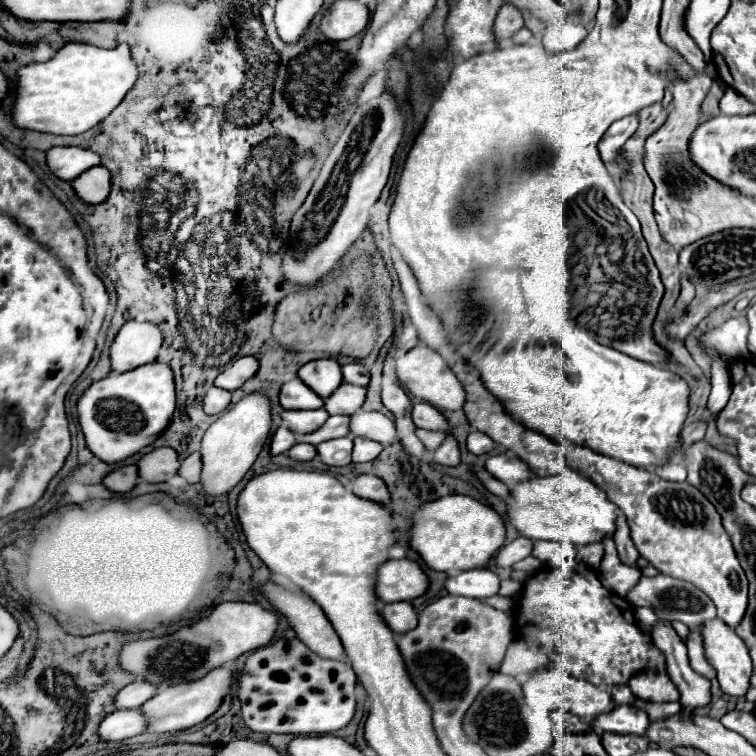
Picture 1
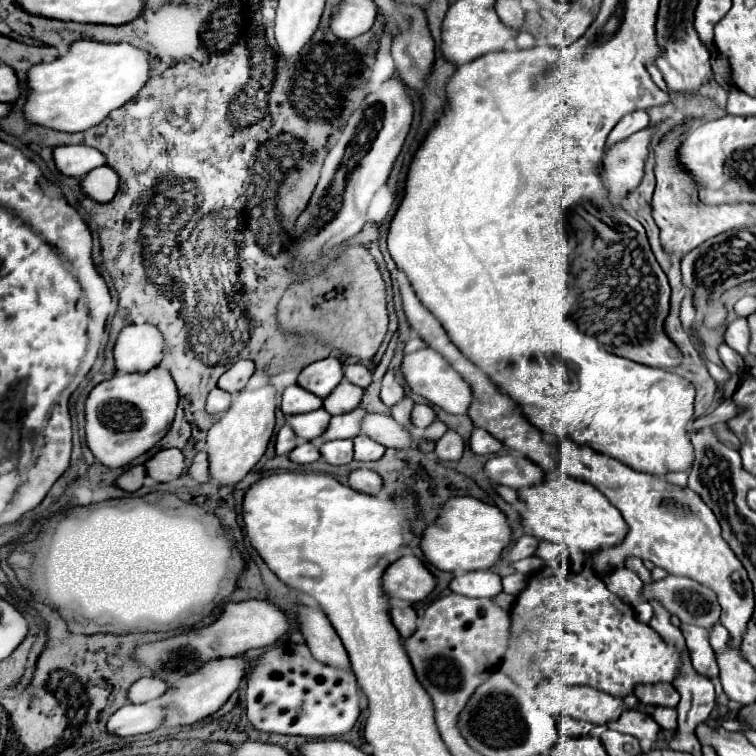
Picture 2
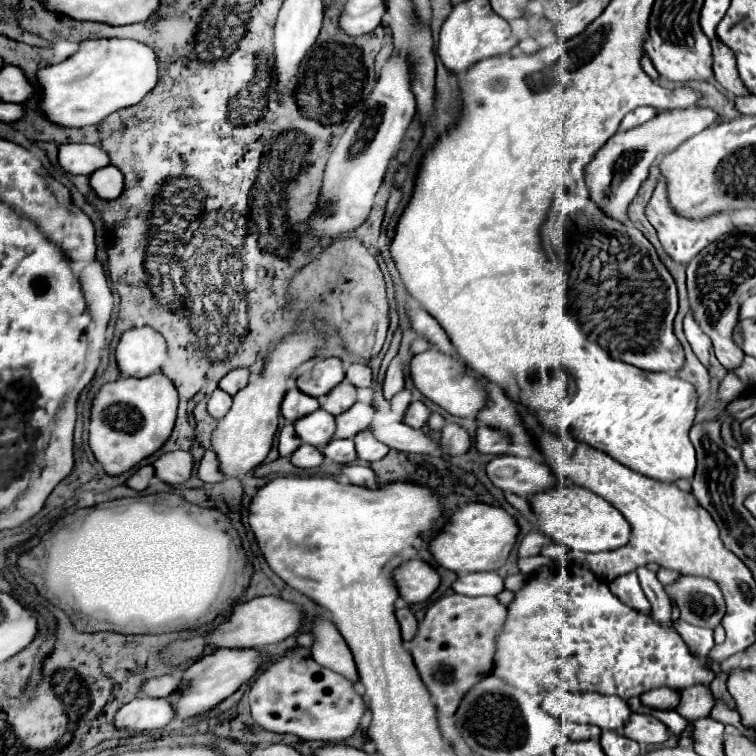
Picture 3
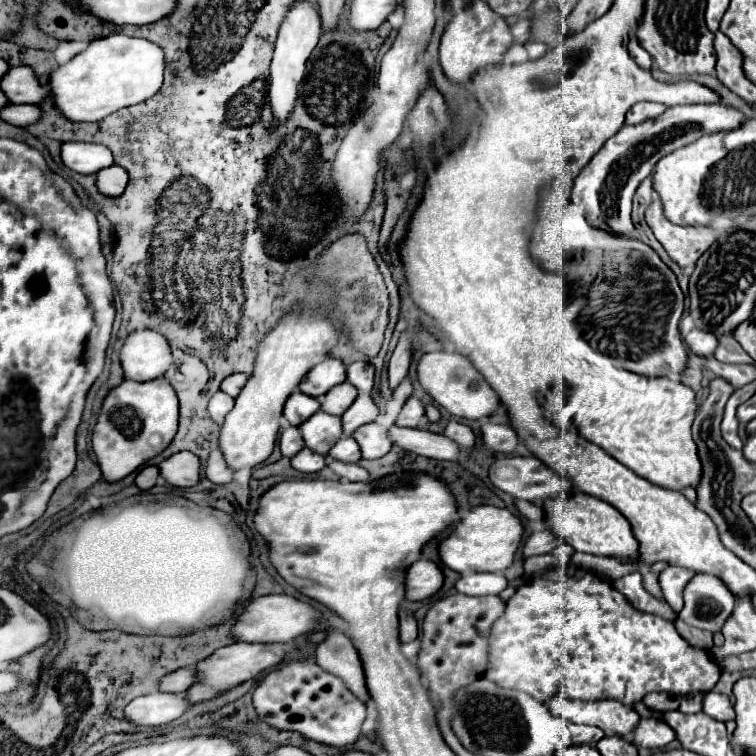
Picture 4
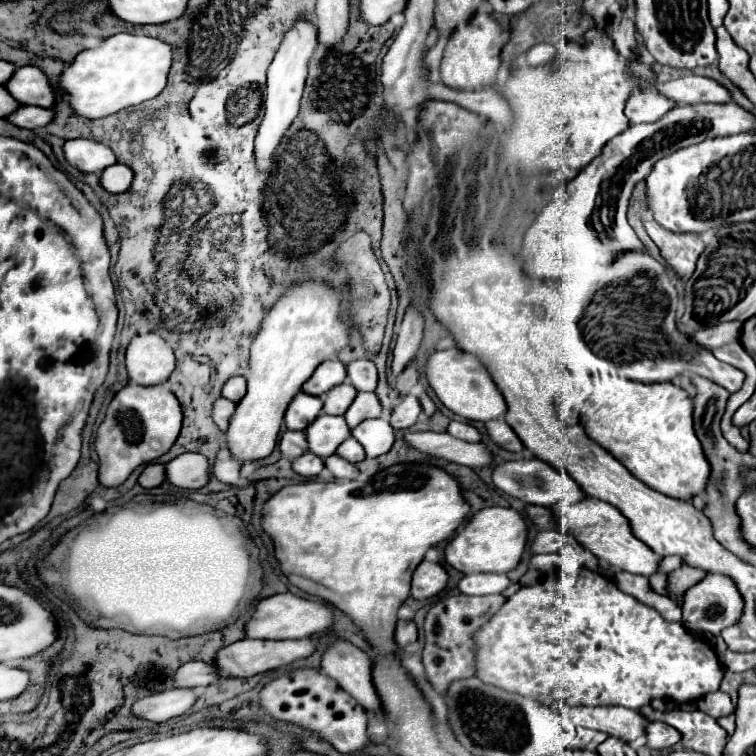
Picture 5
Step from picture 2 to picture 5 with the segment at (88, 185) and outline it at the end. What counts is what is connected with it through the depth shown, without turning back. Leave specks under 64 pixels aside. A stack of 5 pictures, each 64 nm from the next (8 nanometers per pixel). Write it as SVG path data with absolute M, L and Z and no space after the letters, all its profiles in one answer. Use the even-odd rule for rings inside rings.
M112 164L100 174L100 186L110 194L122 194L132 184L132 170L124 164Z

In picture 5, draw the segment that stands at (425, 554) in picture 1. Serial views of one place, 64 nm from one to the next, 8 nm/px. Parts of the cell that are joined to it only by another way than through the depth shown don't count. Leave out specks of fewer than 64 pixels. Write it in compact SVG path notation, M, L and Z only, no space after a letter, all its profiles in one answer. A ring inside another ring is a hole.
M482 508L470 520L466 520L464 528L456 532L444 550L446 562L462 574L472 572L510 572L518 566L524 546L526 546L528 530L524 518L512 508Z

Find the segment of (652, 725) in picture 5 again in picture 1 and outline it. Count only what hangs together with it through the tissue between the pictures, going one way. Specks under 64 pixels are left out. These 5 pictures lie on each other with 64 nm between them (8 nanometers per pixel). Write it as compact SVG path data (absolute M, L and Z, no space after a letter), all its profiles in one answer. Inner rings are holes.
M614 706L610 712L596 716L590 726L604 732L610 730L620 734L646 734L650 720L648 714L636 706Z

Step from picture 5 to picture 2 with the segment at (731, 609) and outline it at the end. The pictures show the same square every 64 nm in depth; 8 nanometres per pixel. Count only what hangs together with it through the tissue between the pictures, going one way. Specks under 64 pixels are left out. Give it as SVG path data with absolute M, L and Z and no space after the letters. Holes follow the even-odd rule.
M666 576L654 584L644 584L642 600L656 600L672 616L678 616L680 622L702 628L712 628L712 624L720 618L716 594L710 588L682 576Z

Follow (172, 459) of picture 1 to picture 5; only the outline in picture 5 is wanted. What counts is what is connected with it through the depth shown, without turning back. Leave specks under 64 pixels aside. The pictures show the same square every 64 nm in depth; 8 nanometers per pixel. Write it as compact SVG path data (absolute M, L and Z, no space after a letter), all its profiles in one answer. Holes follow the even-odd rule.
M184 452L184 456L176 456L168 464L164 464L164 468L166 468L166 480L178 488L196 490L206 486L210 478L208 460L196 452Z

